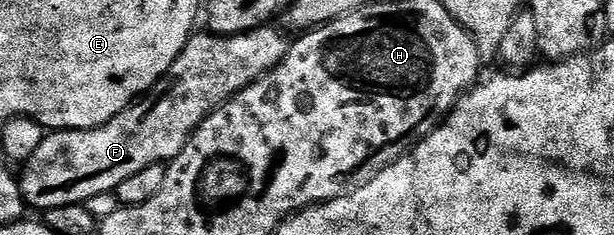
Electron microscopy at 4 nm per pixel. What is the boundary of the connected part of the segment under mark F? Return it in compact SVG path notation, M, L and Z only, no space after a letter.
M262 27L230 37L208 31L194 32L183 47L179 59L171 63L171 67L158 79L157 84L144 97L115 115L115 119L94 129L59 129L50 132L43 143L39 143L35 155L24 162L22 169L25 170L19 173L21 194L25 197L26 206L30 210L41 209L40 211L81 207L95 195L116 191L123 179L143 171L143 167L172 161L179 155L179 151L183 151L191 135L219 106L255 83L264 73L271 72L284 59L291 44L290 38L285 38L279 30L273 28Z

